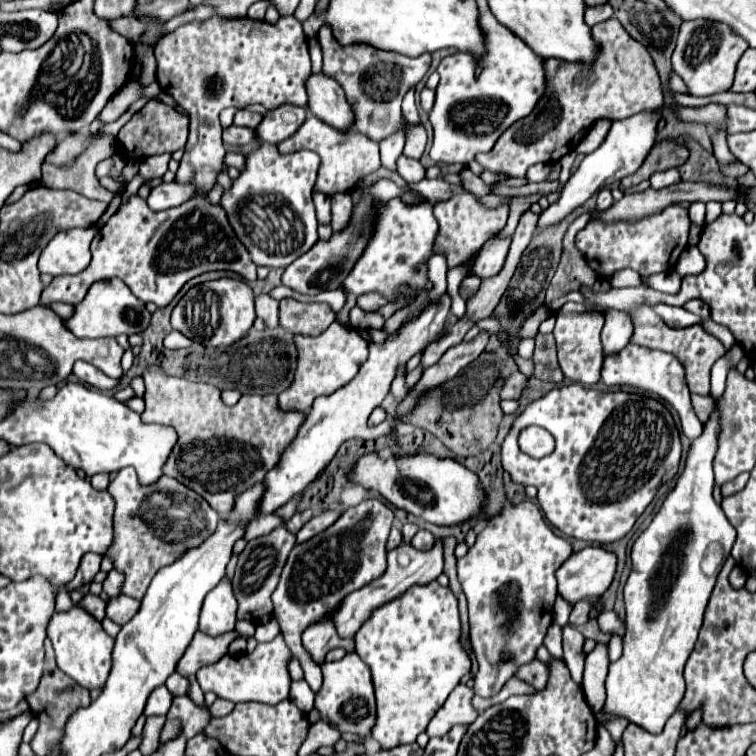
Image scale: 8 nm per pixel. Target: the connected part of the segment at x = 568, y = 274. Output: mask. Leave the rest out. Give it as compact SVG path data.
M583 213L569 225L563 237L563 253L561 253L559 267L547 289L547 299L557 299L569 291L579 291L581 285L591 287L597 281L597 273L585 263L585 257L575 247L575 235L587 225L589 219L591 213Z

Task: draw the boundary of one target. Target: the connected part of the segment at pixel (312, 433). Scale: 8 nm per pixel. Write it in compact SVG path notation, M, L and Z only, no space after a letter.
M445 293L439 303L429 305L417 319L403 325L399 329L399 335L389 337L383 345L373 343L369 347L369 359L361 365L359 373L351 383L343 385L331 395L315 399L311 411L305 417L305 423L301 423L301 431L297 431L293 443L283 451L277 467L273 467L265 475L267 491L261 499L259 513L273 513L281 505L285 505L291 497L303 493L305 487L319 475L319 471L333 459L341 443L349 439L375 440L397 431L397 423L394 419L392 426L372 428L367 427L367 419L371 411L379 407L381 401L387 397L397 367L407 363L415 353L419 353L427 343L431 343L439 335L439 331L445 327L445 319L449 311L451 311L451 299Z

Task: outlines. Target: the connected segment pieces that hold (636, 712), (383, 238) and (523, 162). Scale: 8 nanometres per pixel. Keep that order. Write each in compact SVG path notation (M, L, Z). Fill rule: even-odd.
M715 407L701 437L691 443L677 487L667 495L651 525L633 545L633 571L625 585L627 635L623 639L623 657L609 663L605 681L607 699L603 709L595 713L597 723L621 717L649 733L659 733L685 695L683 667L697 641L703 613L719 573L705 573L703 563L711 545L721 545L725 559L735 541L733 525L713 499L711 463L717 451L717 433L719 413Z
M391 199L383 205L379 205L379 219L375 225L375 233L361 255L361 259L355 263L349 277L343 281L343 293L347 297L343 309L336 313L336 319L342 324L353 328L349 321L349 311L356 305L357 297L365 291L379 291L389 301L399 299L397 293L399 285L411 285L413 289L421 289L427 283L425 273L425 261L433 255L433 241L437 235L437 221L433 219L433 205L421 203L421 205L405 205L401 199Z
M617 19L597 23L593 27L593 39L601 43L601 55L597 55L593 67L543 59L545 95L541 97L541 103L537 103L525 119L513 123L513 127L497 139L493 151L477 155L475 161L489 171L525 177L529 165L565 157L571 151L569 147L577 147L597 119L625 119L639 111L659 109L663 105L661 81L649 51L641 47L639 41L631 39Z

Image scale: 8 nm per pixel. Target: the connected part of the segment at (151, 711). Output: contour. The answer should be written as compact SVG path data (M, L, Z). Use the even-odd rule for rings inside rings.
M163 685L163 687L157 687L157 689L153 689L153 693L149 695L143 713L145 713L147 717L149 717L149 715L167 715L167 711L169 711L169 707L171 707L171 699L173 699L173 695L169 695L169 691L167 691L165 685Z

